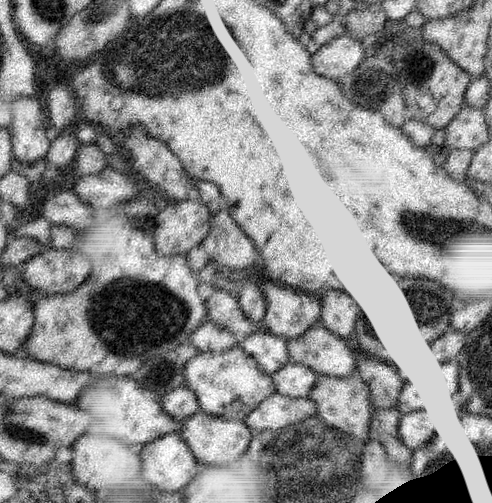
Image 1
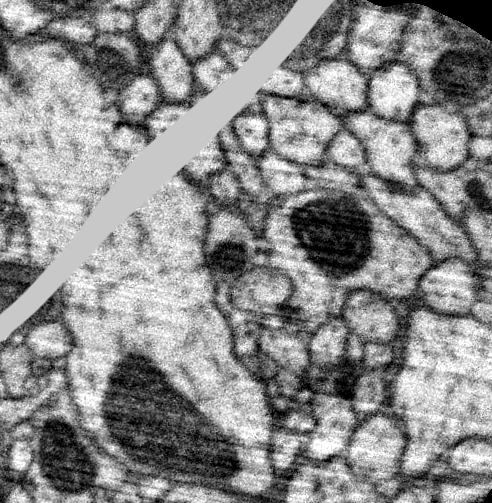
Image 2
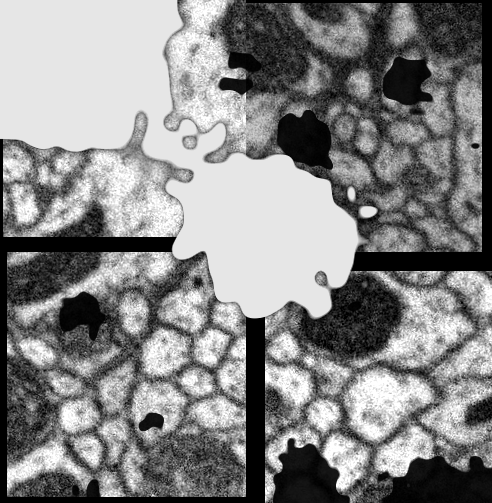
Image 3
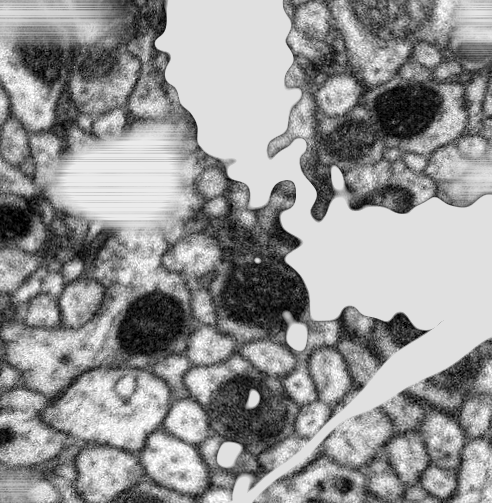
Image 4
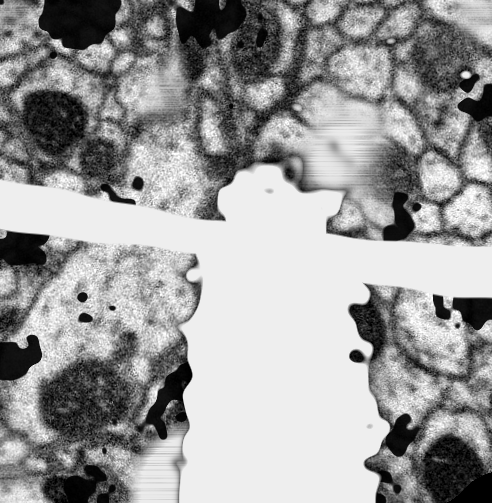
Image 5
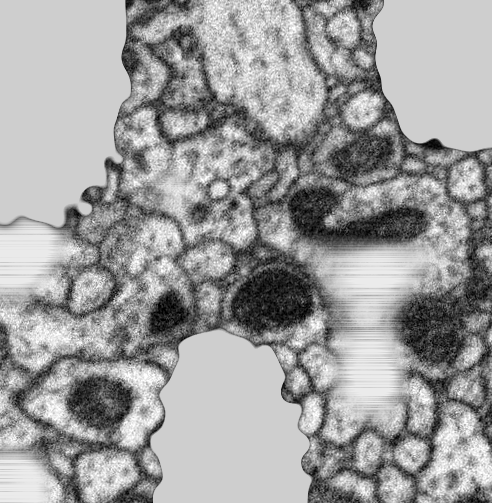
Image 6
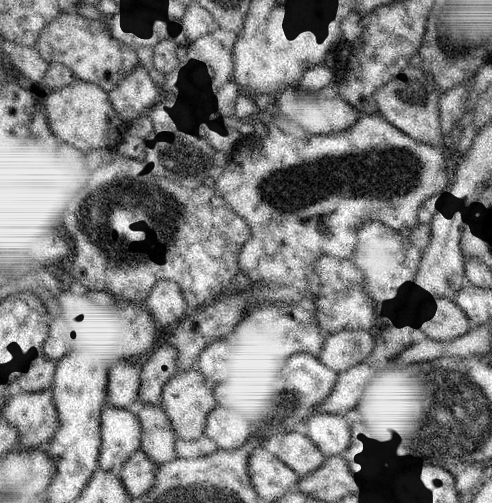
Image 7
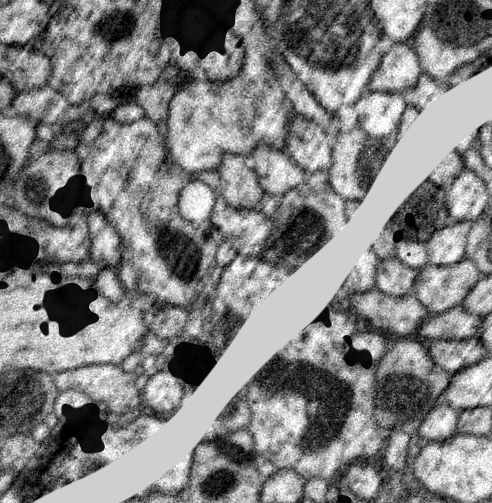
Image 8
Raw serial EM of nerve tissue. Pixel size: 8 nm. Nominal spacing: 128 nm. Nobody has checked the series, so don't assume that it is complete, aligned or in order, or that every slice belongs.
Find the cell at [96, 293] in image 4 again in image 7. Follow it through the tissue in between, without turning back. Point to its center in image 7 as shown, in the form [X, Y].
[442, 319]

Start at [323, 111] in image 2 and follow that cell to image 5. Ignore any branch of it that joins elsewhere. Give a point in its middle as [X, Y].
[383, 179]

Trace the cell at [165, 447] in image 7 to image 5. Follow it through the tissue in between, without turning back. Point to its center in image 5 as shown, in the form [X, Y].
[402, 21]

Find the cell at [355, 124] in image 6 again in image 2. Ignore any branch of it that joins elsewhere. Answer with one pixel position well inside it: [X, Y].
[51, 339]

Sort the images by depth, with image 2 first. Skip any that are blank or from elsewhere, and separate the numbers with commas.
2, 1, 3, 5, 4, 6, 8, 7

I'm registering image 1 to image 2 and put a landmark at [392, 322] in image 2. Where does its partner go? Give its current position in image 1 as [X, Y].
[44, 281]

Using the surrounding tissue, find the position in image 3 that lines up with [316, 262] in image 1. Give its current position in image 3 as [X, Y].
[140, 270]

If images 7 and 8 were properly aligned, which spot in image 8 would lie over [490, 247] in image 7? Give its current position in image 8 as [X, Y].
[138, 35]

